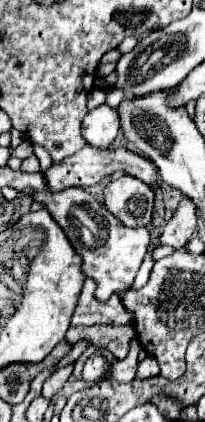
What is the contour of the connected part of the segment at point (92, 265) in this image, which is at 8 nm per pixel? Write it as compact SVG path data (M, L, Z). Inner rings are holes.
M78 186L62 192L36 192L32 198L44 202L52 218L64 228L72 246L84 260L84 274L88 278L94 278L98 284L98 300L108 300L114 292L130 288L150 244L148 228L120 226L120 222L116 222L116 218L112 218L112 214L108 214L102 204L98 204L84 188Z

